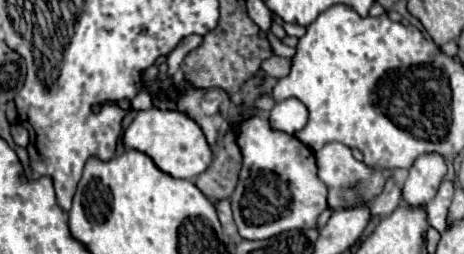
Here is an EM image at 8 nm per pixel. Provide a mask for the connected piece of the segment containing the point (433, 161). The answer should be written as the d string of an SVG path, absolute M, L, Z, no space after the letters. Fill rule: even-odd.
M424 154L418 158L402 186L402 200L408 206L424 208L434 196L446 174L446 164L440 154Z

